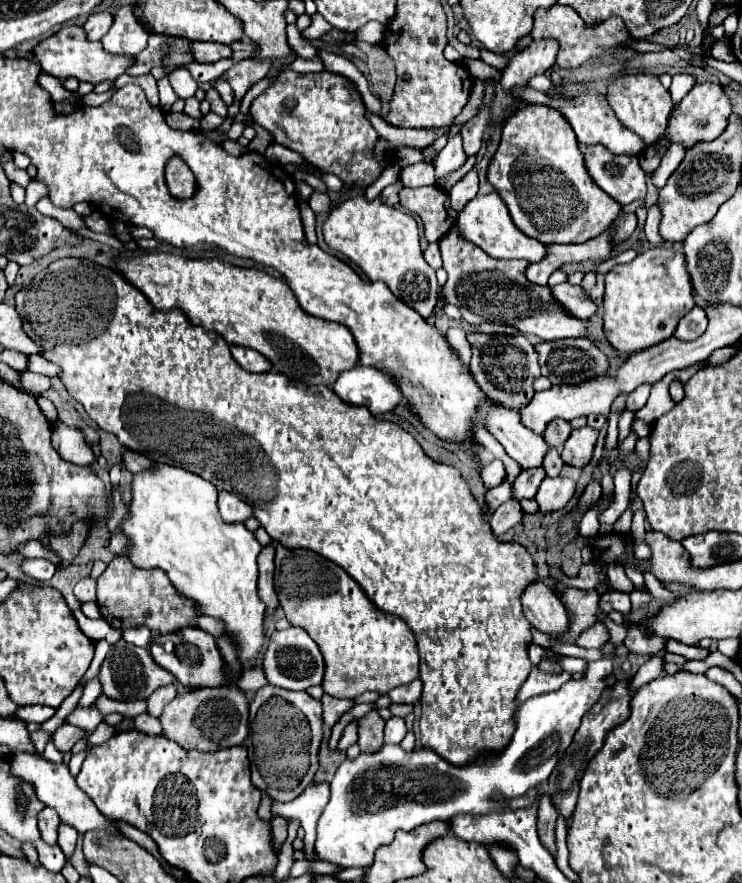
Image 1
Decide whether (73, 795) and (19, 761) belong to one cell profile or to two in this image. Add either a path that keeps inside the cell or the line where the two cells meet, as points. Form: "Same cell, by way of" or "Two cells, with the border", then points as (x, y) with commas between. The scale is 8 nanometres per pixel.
Same cell, by way of (48, 779)

